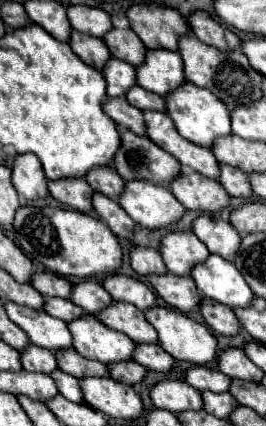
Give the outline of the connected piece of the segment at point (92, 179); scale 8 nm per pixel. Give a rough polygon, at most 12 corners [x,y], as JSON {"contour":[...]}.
{"contour":[[95,168],[85,176],[95,192],[119,198],[125,182],[115,168]]}

